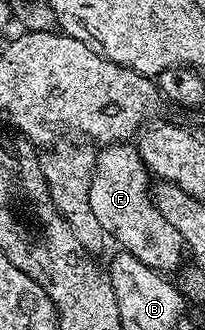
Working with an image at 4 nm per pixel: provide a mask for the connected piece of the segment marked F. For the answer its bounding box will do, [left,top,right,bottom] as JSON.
[89,142,185,272]

